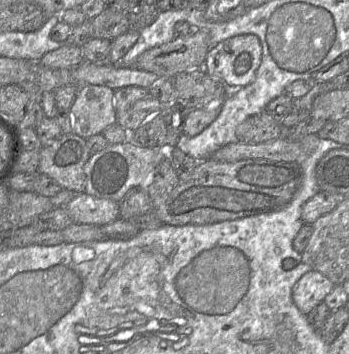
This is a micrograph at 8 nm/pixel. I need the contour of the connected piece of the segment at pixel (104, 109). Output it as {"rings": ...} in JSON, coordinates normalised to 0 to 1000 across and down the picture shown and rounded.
{"rings":[[[229,240],[201,305],[206,376],[249,393],[335,347],[327,254],[287,240]]]}

